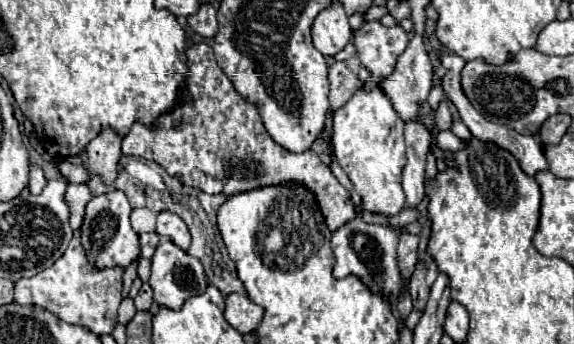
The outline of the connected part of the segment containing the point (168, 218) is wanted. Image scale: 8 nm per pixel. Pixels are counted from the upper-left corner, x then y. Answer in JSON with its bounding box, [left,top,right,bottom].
[156,212,190,250]

